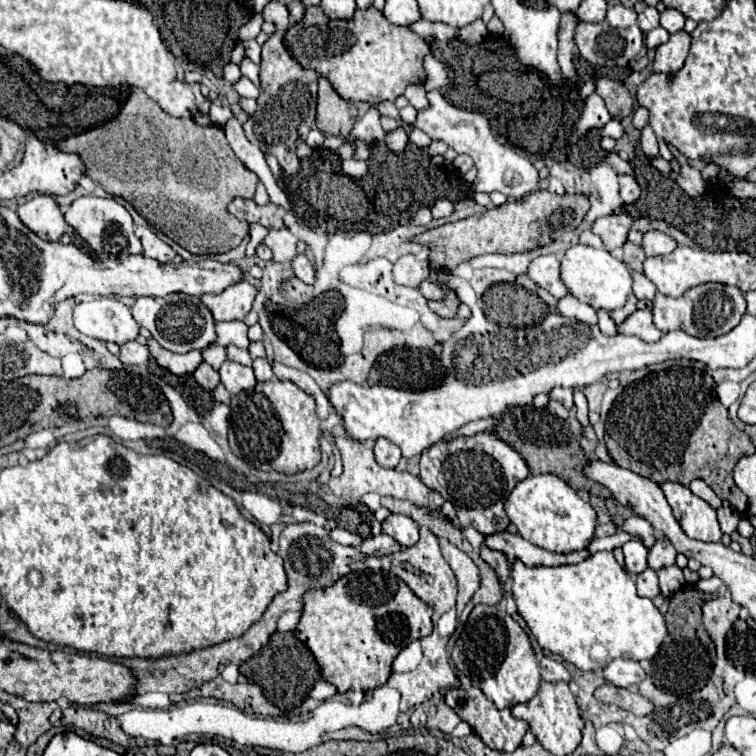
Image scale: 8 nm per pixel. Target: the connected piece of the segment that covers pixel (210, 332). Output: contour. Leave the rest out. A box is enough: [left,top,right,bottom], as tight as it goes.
[132,294,214,352]

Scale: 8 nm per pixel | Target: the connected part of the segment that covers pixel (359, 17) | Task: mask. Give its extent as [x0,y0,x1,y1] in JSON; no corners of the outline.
[284,6,428,106]

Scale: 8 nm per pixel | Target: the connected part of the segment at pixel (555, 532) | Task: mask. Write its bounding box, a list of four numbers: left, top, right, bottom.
[504,474,596,554]

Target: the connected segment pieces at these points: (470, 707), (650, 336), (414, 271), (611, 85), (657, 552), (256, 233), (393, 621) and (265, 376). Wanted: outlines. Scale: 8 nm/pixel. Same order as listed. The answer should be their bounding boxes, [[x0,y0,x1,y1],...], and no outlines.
[[444,688,528,752],[618,310,662,342],[394,254,430,286],[594,74,634,118],[648,534,676,572],[245,224,268,257],[294,570,432,694],[252,358,274,382]]

